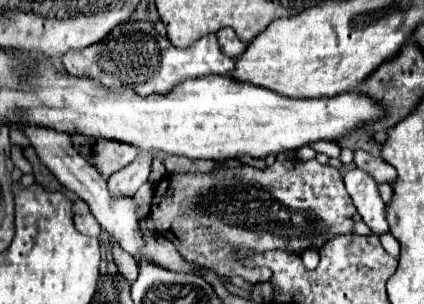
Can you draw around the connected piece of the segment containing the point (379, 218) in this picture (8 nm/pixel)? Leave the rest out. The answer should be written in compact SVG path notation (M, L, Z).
M351 169L345 173L345 187L365 225L375 235L389 233L389 225L385 221L385 203L379 197L375 179L371 179L365 171Z

